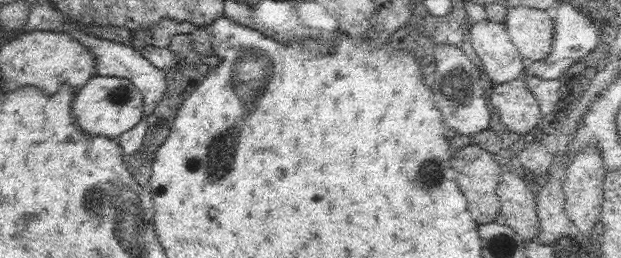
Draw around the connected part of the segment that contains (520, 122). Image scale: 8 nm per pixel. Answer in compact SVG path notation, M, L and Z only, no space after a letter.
M522 76L511 82L492 83L488 95L499 112L501 122L512 135L525 134L537 124L542 124L538 102Z

